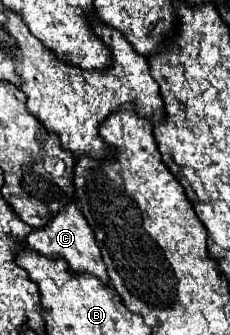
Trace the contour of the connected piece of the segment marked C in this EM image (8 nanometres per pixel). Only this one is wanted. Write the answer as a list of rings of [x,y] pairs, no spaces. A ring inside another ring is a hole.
[[[69,203],[63,211],[59,211],[43,229],[33,229],[27,237],[27,245],[37,251],[39,255],[47,257],[47,259],[65,259],[69,265],[69,271],[79,275],[79,273],[89,273],[95,275],[97,279],[101,279],[101,283],[111,285],[109,277],[107,277],[107,269],[101,257],[101,251],[95,243],[95,235],[89,227],[89,223],[85,221],[83,213],[75,207],[75,203]]]

